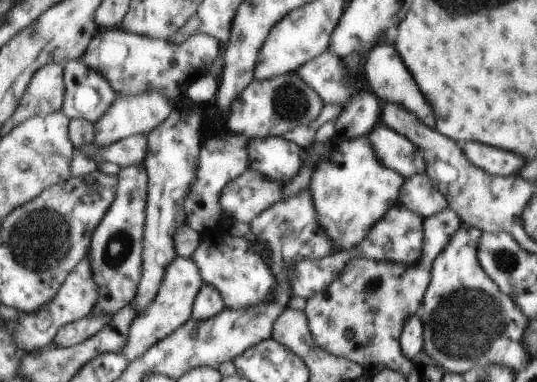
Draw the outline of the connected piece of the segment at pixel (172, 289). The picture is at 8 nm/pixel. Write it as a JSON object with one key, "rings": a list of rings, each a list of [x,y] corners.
{"rings":[[[177,256],[165,273],[165,278],[155,301],[147,307],[145,313],[141,313],[133,321],[129,333],[129,343],[124,351],[124,355],[130,363],[136,362],[151,347],[156,346],[159,341],[166,339],[192,319],[194,304],[205,285],[196,261],[192,258]]]}

